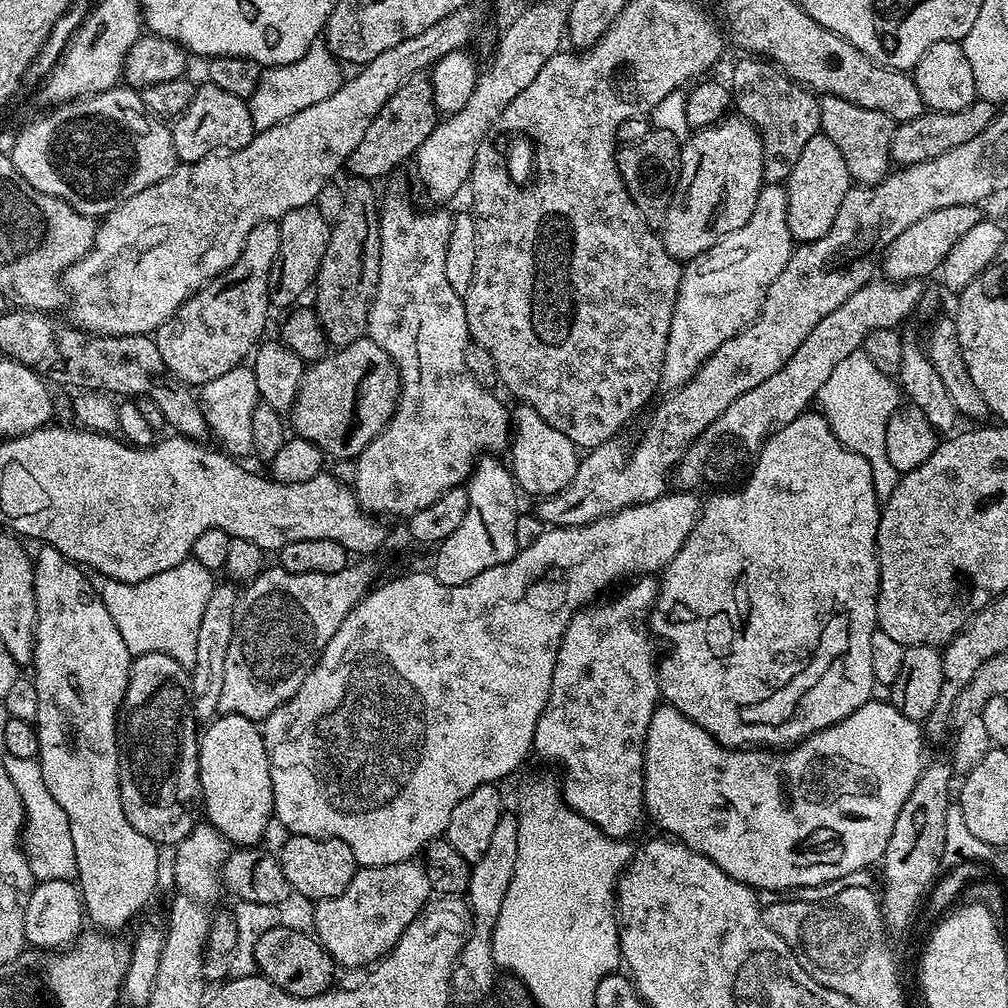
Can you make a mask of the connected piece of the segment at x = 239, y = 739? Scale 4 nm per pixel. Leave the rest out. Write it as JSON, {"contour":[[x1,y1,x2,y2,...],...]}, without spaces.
{"contour":[[217,715,200,736,200,794,202,812,232,846,256,846,274,820,270,762,264,733,257,721,241,716]]}

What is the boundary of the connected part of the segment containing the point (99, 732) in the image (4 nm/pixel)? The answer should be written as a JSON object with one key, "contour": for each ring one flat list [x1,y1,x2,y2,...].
{"contour":[[47,546,37,547,37,552,34,552,34,563,32,569,34,570,34,598,36,599,36,645,34,646,34,654,32,655,31,667,36,668,34,673,34,679,36,682,36,689,38,690,38,714,34,721,36,726,36,733,38,734,38,746,40,747,39,762,40,769,42,770,42,779,46,781,46,786,50,789,50,794,54,794,55,800,58,802,58,806,62,806,62,810,66,810,66,818,70,818,70,838,74,838,74,858,78,858,78,870,76,875,78,877,78,887,81,891,81,899,84,902,85,913,89,918,89,921,97,929,107,932,120,932,122,929,150,900,152,894,156,890,156,886,160,880,160,852,161,849,158,845,150,838,146,838,146,834,138,834,138,830,134,830,134,826,130,826,130,822,126,818,126,814,122,810,122,798,120,797,120,763,118,762,118,746,116,745,116,734,118,731,118,717,120,709,124,703,124,695,128,689,128,678,132,670,132,661,134,659,131,652,129,652,126,642,122,642,122,634,118,634,118,626,114,626,114,618,110,618,110,610,106,610,104,605,103,595,95,588,90,581,84,577,85,569,81,567,79,563,68,560,58,551,57,548,50,548]]}

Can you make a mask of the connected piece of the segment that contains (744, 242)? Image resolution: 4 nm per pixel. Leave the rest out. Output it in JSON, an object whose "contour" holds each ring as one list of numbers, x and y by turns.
{"contour":[[765,183,758,194,754,214,742,230,726,234,710,250,683,265,678,298,666,340,666,358,660,375,660,388,681,388,704,363,734,334,753,324,764,309,764,299,778,274,786,270,794,251,794,241,786,220,788,190,784,184]]}

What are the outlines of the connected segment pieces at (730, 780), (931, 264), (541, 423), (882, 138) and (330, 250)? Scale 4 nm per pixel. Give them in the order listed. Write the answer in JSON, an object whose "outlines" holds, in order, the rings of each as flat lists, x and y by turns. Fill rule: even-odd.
{"outlines":[[[867,700,854,714,842,718,829,728,823,728,812,736,805,736,799,744,789,747,788,756,779,756,776,750,761,750,756,746,746,748,725,748,711,736,702,726,698,726,690,718,686,718,673,704,661,703,654,710,650,718,650,726,646,730,644,739,644,786,642,799,645,813,653,816,669,837,692,848,698,854,710,858,730,878,747,884,753,890,765,888,772,894,780,894,783,888,816,888,819,884,828,884,831,880,840,880,843,876,852,876,872,863,883,861,886,842,890,842,890,834,894,830,894,822,898,822,898,810,902,810,902,802,910,798,910,790,914,790,914,782,918,782,920,769,925,763,924,756,925,737,917,721,906,718,895,708,891,702]],[[959,204,958,206,942,206,942,210,934,210,926,214,926,218,918,218,914,226,906,226,894,242,890,242,882,256,882,268,885,268,887,279,903,282,906,280,923,281,939,269,940,264,950,254,950,249,962,234,969,232,973,226,978,226,982,219,981,209,974,204]],[[520,406,514,412,514,435,510,440,510,471,516,480,516,487,521,493,529,492,535,498,553,496,562,490,574,478,581,457,578,449,562,430,554,430,533,408]],[[820,96,820,132,838,150,842,150,842,158,846,158,846,170,849,177,857,185,871,186,879,184,889,175,892,158,892,129,894,122,886,114,878,110,870,110,858,106,854,102,846,102,846,98,837,96]],[[359,178,349,181,343,185,346,203,342,218,331,225,332,233,314,285,314,307,324,327,324,337,336,348,345,348,367,333,368,315,380,273,380,208,372,189,373,181]]]}

